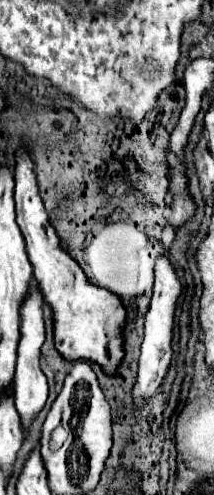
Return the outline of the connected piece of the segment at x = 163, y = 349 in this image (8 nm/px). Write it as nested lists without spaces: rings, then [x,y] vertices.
[[[160,257],[156,261],[156,283],[154,283],[154,295],[150,303],[150,311],[146,313],[146,331],[144,331],[144,341],[142,341],[142,355],[140,355],[140,369],[138,369],[138,381],[134,385],[134,405],[142,405],[146,397],[154,395],[156,389],[160,387],[162,379],[168,373],[170,361],[172,361],[172,321],[174,321],[174,309],[176,301],[180,297],[180,281],[178,275],[172,267],[170,257]]]

